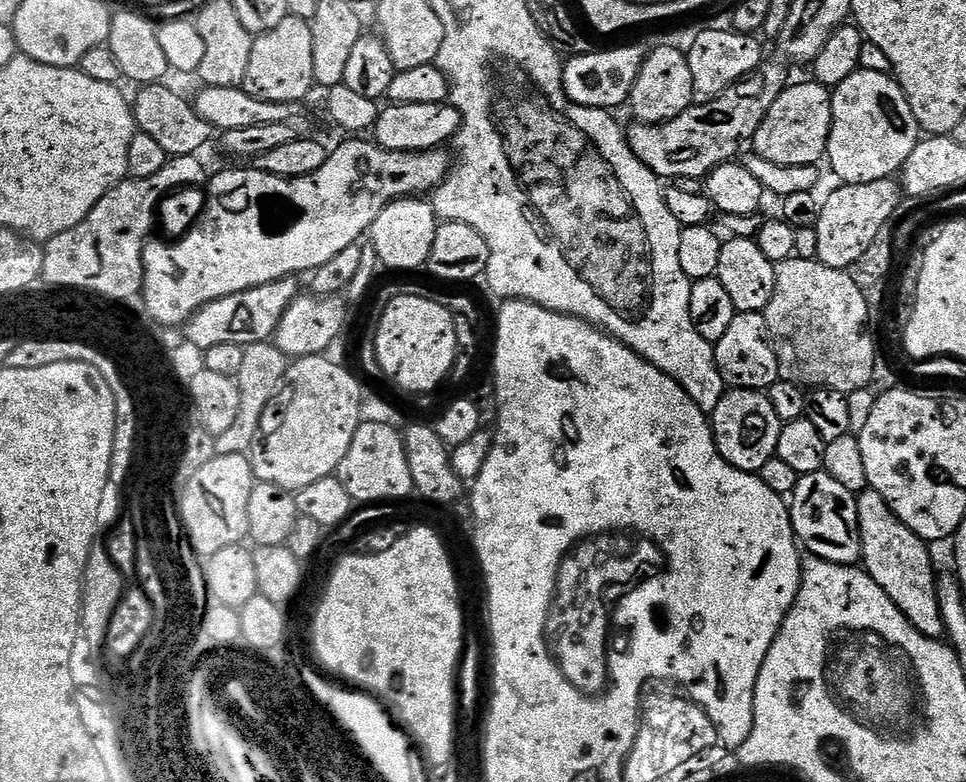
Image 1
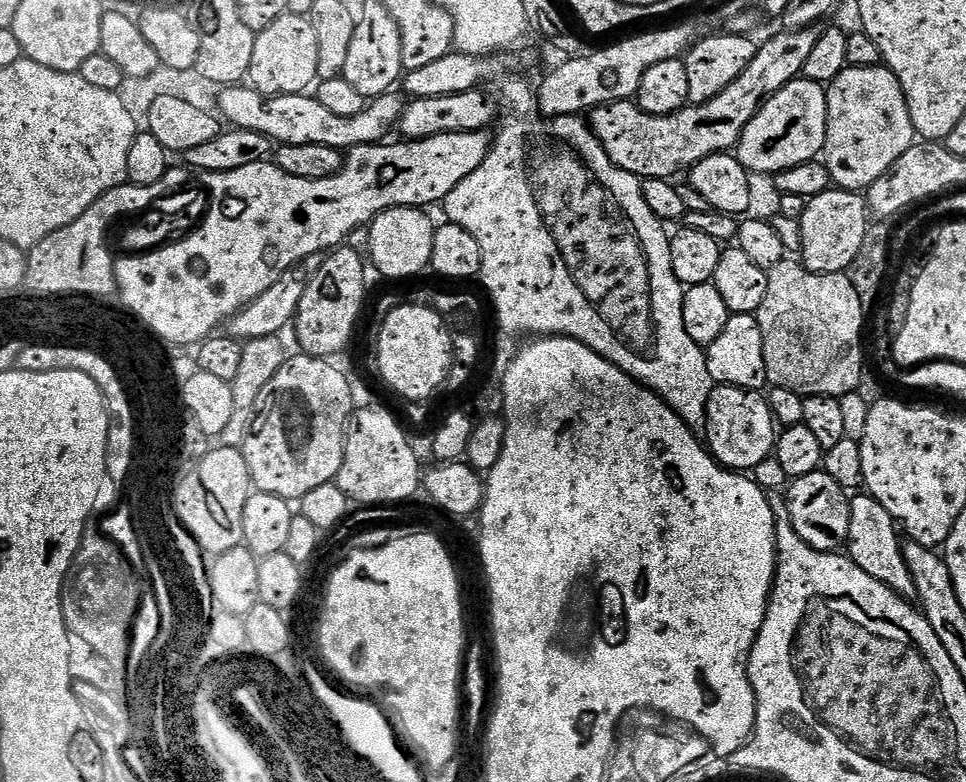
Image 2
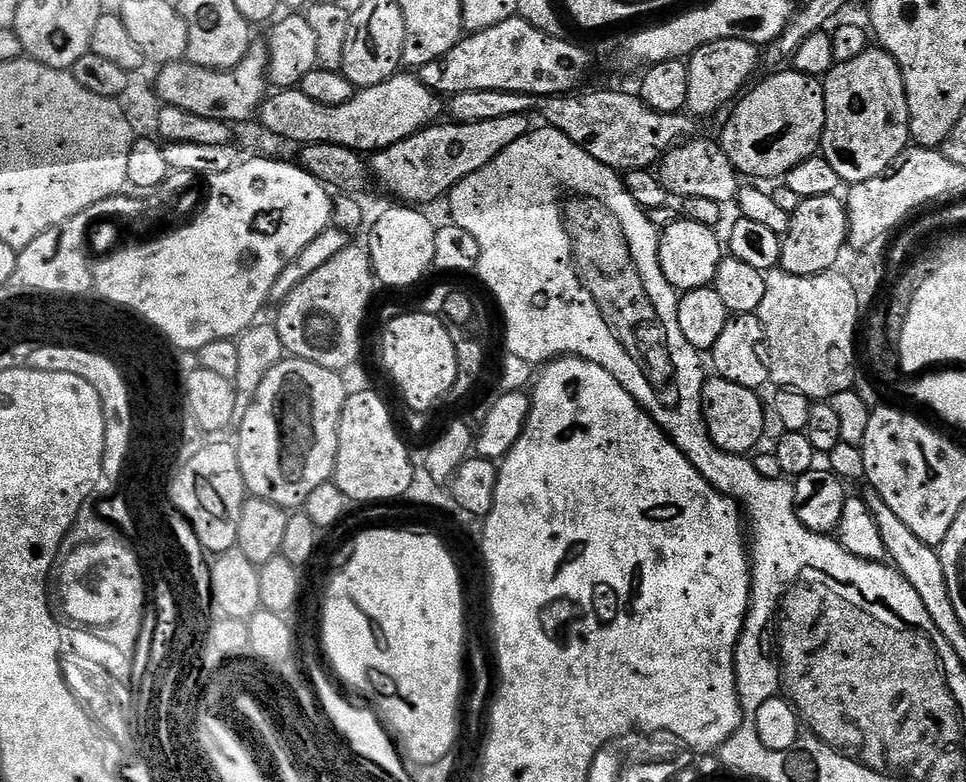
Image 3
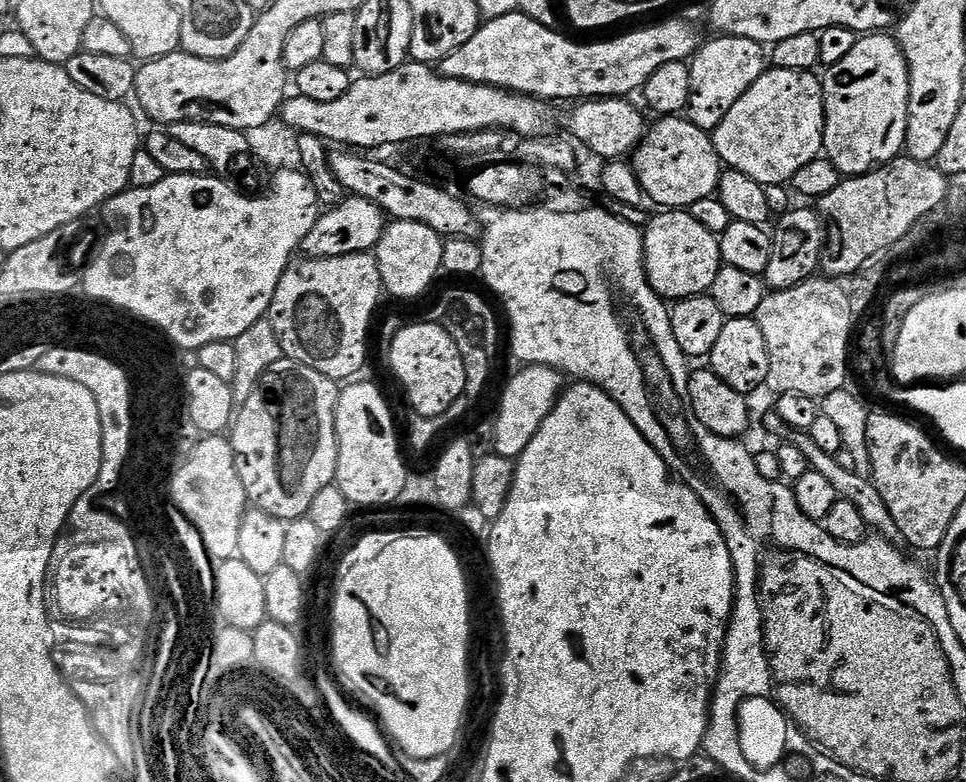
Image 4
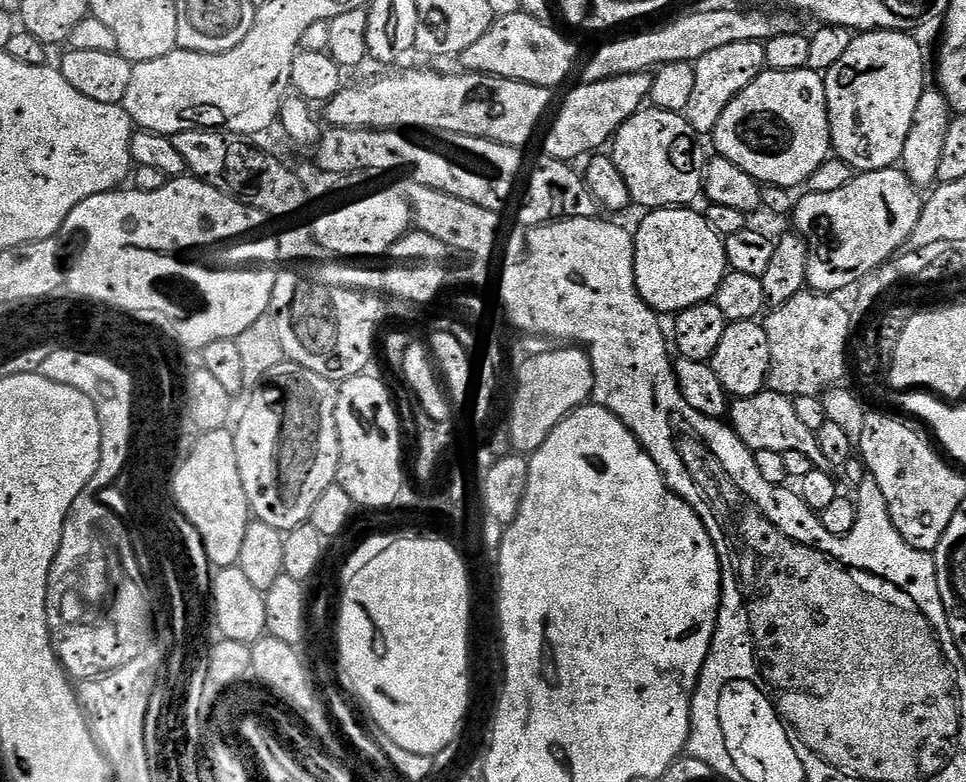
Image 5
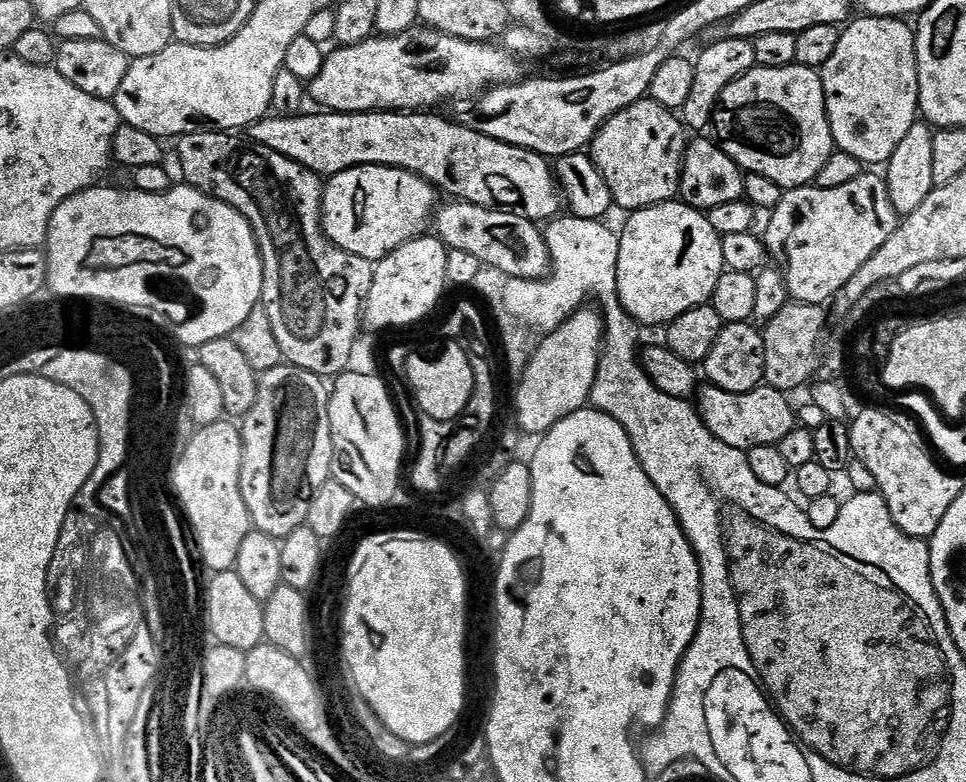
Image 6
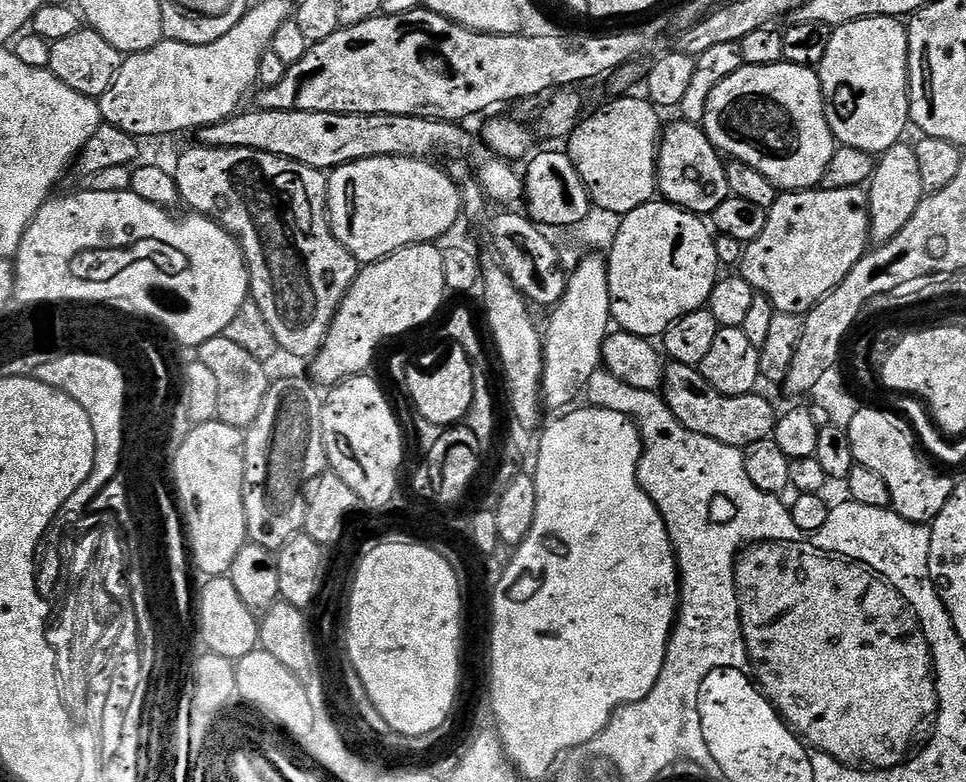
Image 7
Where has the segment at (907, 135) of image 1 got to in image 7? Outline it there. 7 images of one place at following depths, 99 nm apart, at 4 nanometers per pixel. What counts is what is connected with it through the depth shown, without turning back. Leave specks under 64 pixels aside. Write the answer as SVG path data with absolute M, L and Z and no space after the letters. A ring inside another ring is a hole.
M897 17L862 18L858 22L846 22L846 26L833 28L830 46L826 46L826 54L818 66L818 75L824 95L824 113L837 145L882 154L905 139L904 131L910 128L908 29Z

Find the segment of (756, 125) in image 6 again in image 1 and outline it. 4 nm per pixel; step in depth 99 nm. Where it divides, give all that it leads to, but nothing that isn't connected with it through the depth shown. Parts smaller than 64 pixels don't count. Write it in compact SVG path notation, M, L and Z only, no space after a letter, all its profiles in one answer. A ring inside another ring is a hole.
M807 82L784 89L784 93L770 106L770 114L758 126L754 137L755 155L778 166L819 165L828 151L828 139L832 129L832 92L821 84Z

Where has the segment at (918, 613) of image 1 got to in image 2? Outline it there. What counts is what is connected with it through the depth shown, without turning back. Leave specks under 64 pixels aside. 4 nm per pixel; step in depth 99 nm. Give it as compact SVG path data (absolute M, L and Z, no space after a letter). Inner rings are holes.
M864 492L856 495L849 499L850 534L846 545L849 559L852 559L860 569L866 571L866 574L870 574L876 581L895 590L897 595L907 600L915 599L916 587L913 575L906 566L902 538L895 520L889 511L872 496Z

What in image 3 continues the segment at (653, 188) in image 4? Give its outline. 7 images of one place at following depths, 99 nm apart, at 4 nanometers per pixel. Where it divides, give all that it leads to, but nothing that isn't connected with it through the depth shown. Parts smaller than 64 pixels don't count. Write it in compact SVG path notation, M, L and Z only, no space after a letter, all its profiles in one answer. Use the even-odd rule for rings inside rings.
M688 138L676 145L658 165L658 175L669 197L714 198L714 202L731 205L741 190L742 180L719 143Z

